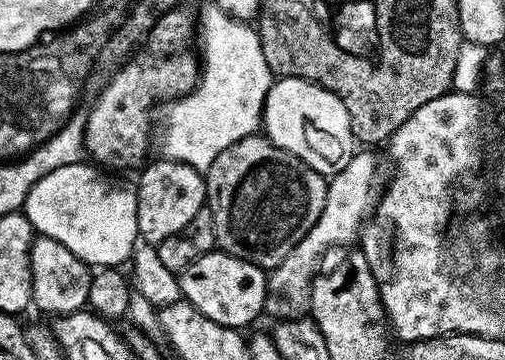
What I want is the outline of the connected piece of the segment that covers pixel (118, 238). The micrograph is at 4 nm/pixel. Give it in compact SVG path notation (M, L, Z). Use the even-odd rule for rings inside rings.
M85 160L65 164L47 173L30 189L23 213L36 233L65 245L93 268L117 268L133 255L139 242L138 185L109 178L100 167Z

